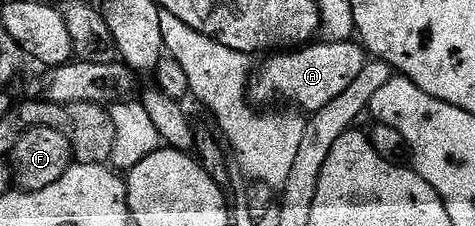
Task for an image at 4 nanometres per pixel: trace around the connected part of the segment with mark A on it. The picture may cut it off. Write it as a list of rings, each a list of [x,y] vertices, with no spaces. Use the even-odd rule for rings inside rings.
[[[324,40],[323,45],[315,44],[311,43],[294,51],[279,51],[268,56],[268,61],[260,69],[258,66],[257,72],[249,82],[250,96],[256,102],[271,101],[275,96],[284,97],[295,104],[292,106],[308,114],[325,107],[325,103],[331,103],[337,95],[341,95],[341,91],[345,91],[345,87],[349,87],[349,83],[353,83],[353,79],[357,79],[357,75],[361,75],[365,50],[362,44],[354,40]]]

